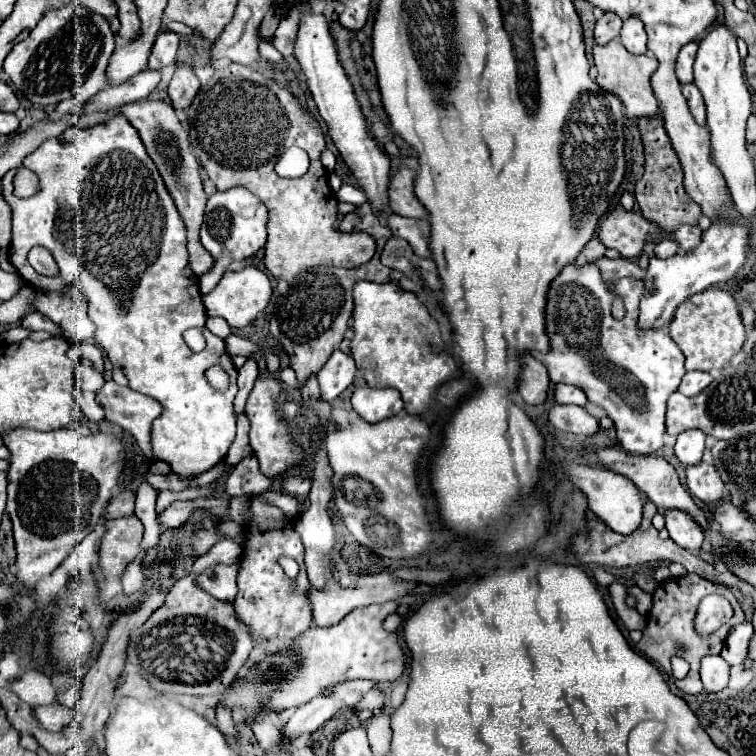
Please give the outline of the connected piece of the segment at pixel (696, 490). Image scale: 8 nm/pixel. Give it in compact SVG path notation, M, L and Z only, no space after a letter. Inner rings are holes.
M698 463L686 469L686 483L690 493L700 499L702 503L718 503L722 499L724 483L720 481L720 475L716 473L714 465Z

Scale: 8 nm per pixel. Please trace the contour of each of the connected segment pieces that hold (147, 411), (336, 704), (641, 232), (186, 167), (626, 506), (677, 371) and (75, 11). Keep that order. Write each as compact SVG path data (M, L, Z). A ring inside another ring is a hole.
M112 379L102 385L96 393L98 405L104 409L106 419L120 425L128 433L132 433L152 465L152 445L150 445L150 429L152 421L160 415L162 407L152 397L140 395L130 387L120 387Z
M356 679L356 681L344 681L344 683L330 687L322 695L296 707L296 711L292 713L292 717L288 719L288 723L284 727L284 735L300 737L300 735L314 733L330 717L335 716L344 708L357 705L372 685L374 685L372 681Z
M620 203L604 213L598 223L598 239L606 247L614 247L622 257L634 259L642 253L646 239L662 231L654 221L648 221L638 209L626 211Z
M144 99L144 101L136 101L130 103L128 107L120 107L119 112L130 121L130 125L138 131L142 143L146 145L148 155L152 157L152 161L156 163L186 227L188 227L188 253L190 253L190 267L196 275L204 275L204 271L208 273L208 269L212 269L212 255L208 255L208 251L204 251L204 247L200 247L200 219L204 215L204 203L206 203L206 195L202 189L202 179L198 173L198 161L192 155L192 147L188 141L188 133L182 127L182 123L178 121L172 105L164 103L164 101L154 101L154 99Z
M562 461L562 473L578 487L586 493L588 497L588 507L616 533L620 535L628 535L632 533L642 519L642 505L644 505L644 495L640 491L636 491L634 483L626 483L628 479L624 479L622 475L616 475L608 469L602 467L588 467L588 465L576 465L572 461Z
M586 263L582 267L578 265L566 265L558 277L548 287L548 307L546 307L546 335L550 339L550 351L544 355L540 351L530 351L538 361L542 361L548 369L548 377L552 383L570 383L580 387L588 401L594 405L600 405L610 419L614 419L614 427L618 433L618 441L626 451L632 453L654 453L664 445L664 415L666 415L666 401L668 397L678 389L684 369L684 355L678 349L678 345L668 335L668 327L660 331L642 333L636 329L638 319L638 301L640 295L644 295L644 283L634 277L624 277L616 281L616 295L624 299L626 315L624 319L614 319L610 313L610 305L614 295L606 289L604 281L600 279L600 271L592 267L592 263Z
M72 1L60 9L48 9L42 15L32 33L8 53L4 73L34 105L56 105L70 97L86 101L108 85L106 67L112 53L114 33L108 19Z

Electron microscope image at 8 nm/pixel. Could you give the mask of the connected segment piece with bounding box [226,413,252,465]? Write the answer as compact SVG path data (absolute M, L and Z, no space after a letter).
M242 413L238 417L238 433L236 433L236 439L234 443L230 445L230 451L226 455L226 461L230 465L238 465L244 457L248 457L252 453L250 449L250 443L248 443L248 429L250 429L250 423L248 423L248 417L246 413Z

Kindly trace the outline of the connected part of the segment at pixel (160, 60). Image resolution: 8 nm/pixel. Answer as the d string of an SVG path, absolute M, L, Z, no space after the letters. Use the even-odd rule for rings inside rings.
M162 31L152 47L152 53L148 57L148 69L162 69L166 65L172 65L176 61L176 53L178 53L178 45L180 45L180 35L172 33L172 31Z

